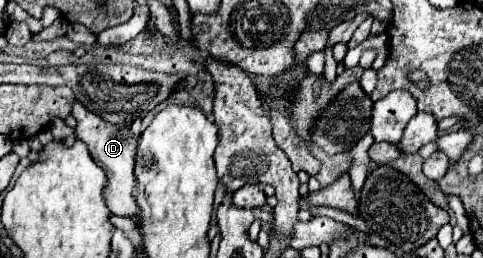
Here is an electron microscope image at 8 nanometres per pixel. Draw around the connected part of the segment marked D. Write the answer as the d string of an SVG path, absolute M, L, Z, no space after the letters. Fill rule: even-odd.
M74 101L72 103L72 111L70 115L74 115L76 119L76 139L84 141L92 159L96 161L98 167L104 169L108 183L106 183L106 207L110 209L110 213L114 215L132 215L138 211L138 205L134 203L134 149L136 149L136 139L130 135L130 129L126 125L114 125L108 121L102 121L98 115L90 113L82 103Z

